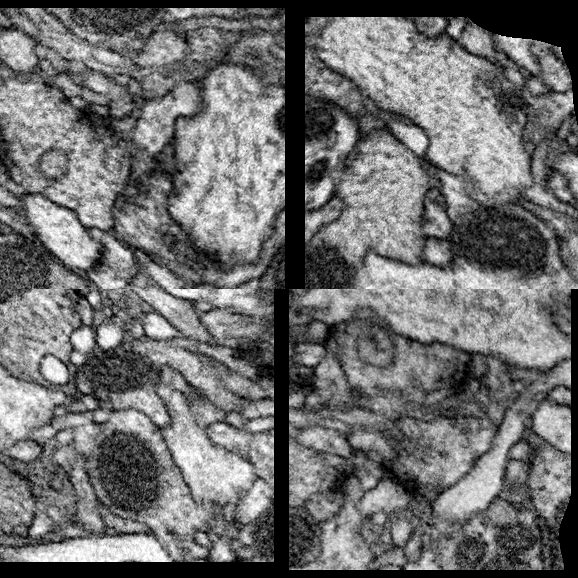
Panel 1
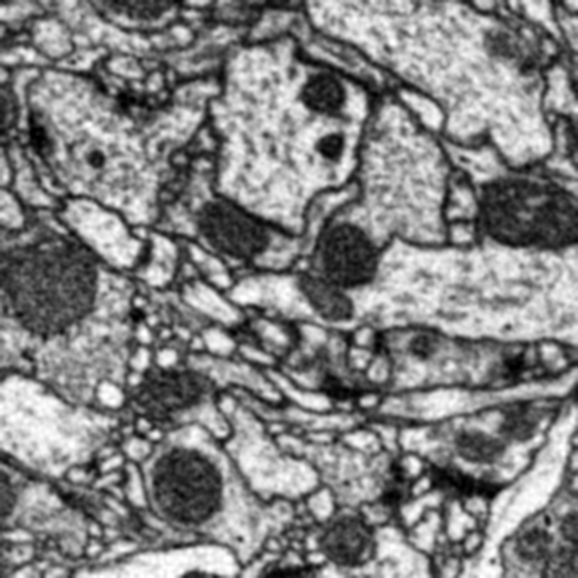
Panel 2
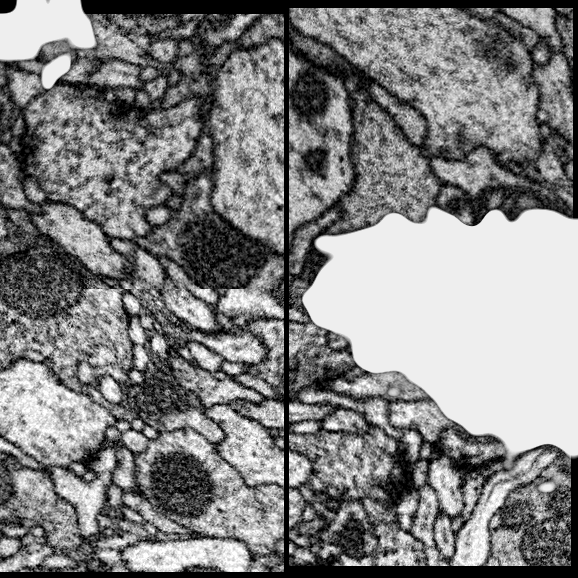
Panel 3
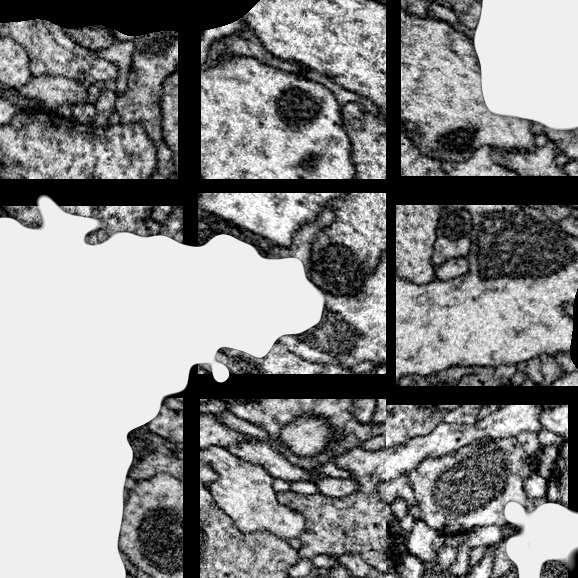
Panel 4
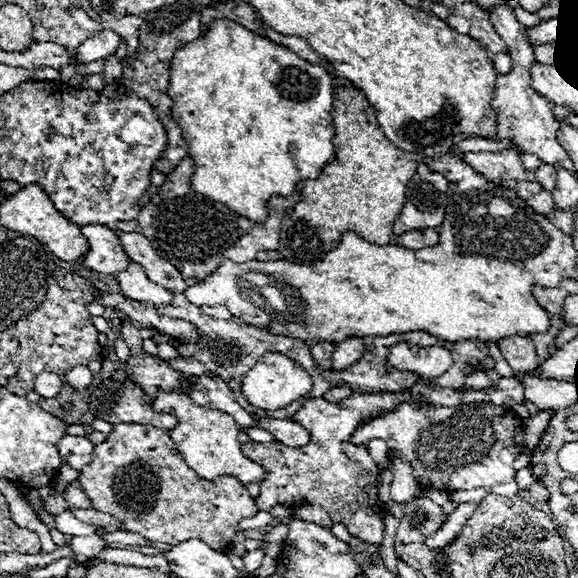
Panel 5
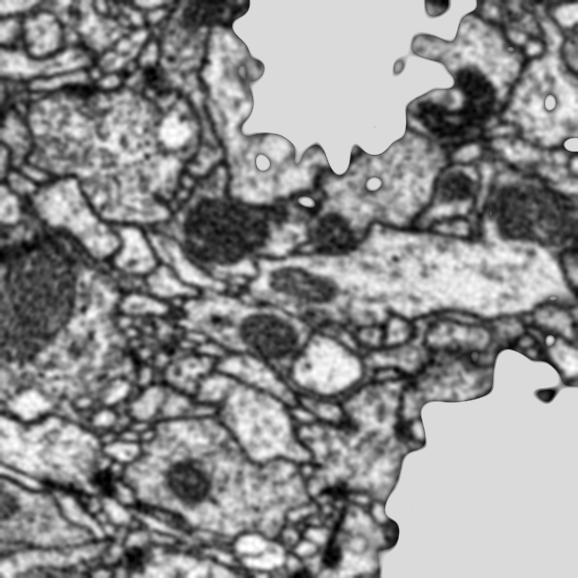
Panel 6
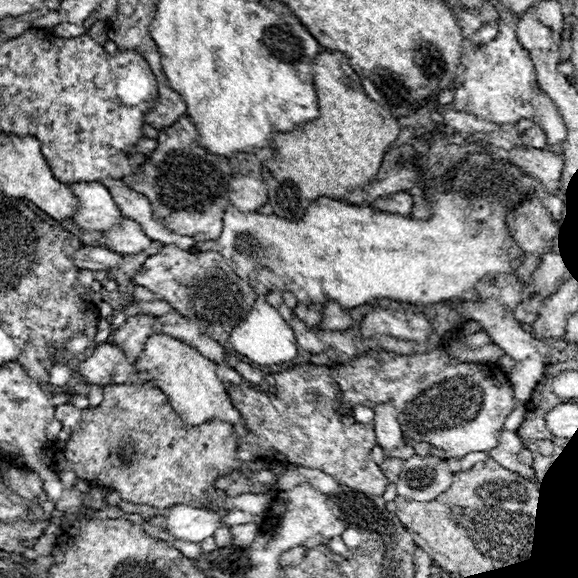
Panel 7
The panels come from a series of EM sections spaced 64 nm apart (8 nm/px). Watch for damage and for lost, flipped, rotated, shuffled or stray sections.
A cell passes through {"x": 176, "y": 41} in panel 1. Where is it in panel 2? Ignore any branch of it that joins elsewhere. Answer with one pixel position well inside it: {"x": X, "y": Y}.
{"x": 181, "y": 35}

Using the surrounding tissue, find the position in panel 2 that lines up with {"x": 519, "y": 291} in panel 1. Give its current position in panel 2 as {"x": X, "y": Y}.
{"x": 574, "y": 283}

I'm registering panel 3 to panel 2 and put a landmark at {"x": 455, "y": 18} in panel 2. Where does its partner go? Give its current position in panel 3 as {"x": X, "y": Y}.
{"x": 438, "y": 19}

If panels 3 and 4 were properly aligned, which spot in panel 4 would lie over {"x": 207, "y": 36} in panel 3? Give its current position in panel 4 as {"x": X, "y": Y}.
{"x": 153, "y": 55}

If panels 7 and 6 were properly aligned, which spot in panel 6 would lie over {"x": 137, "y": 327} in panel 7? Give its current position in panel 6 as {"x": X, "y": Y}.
{"x": 185, "y": 366}

